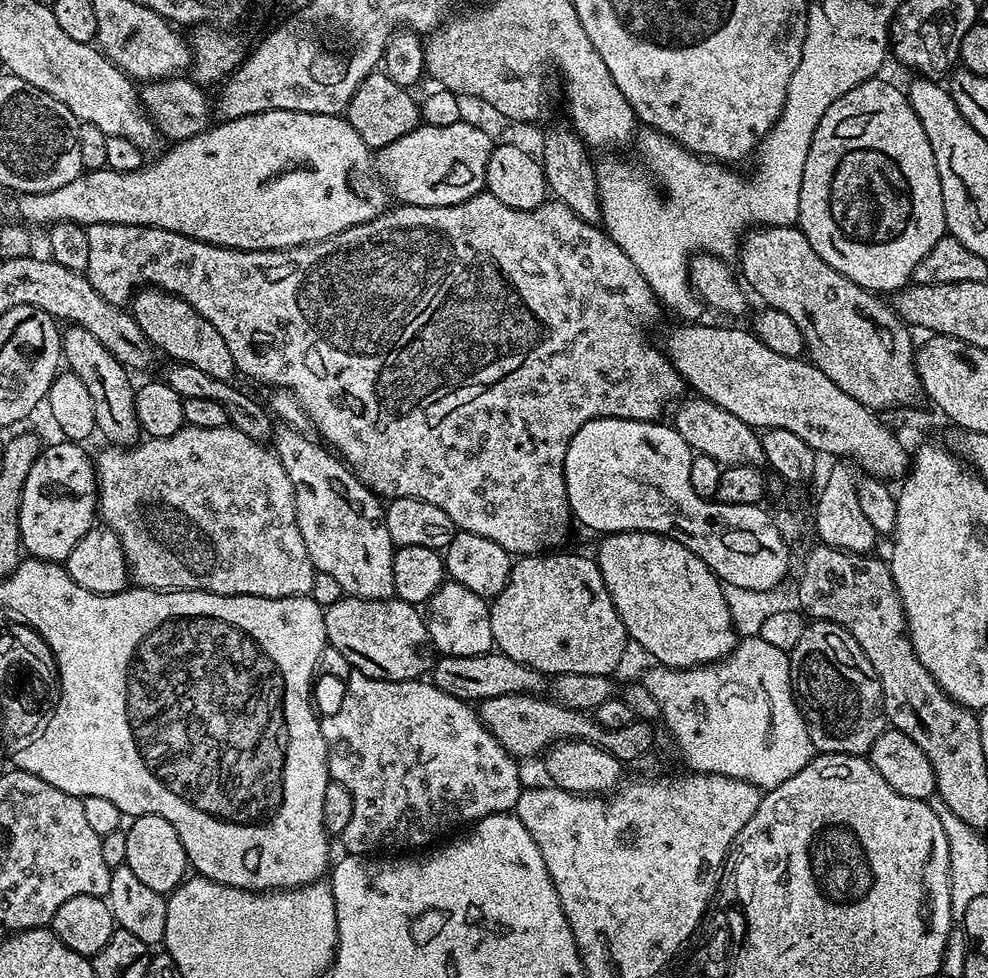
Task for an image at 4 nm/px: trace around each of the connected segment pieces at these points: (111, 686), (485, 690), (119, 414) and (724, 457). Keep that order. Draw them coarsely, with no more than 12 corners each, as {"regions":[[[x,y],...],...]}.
{"regions":[[[21,559],[60,702],[19,771],[189,865],[329,871],[322,604]],[[499,650],[441,655],[431,683],[459,700],[543,693],[545,673]],[[90,330],[62,332],[67,367],[112,446],[141,439],[136,388]],[[703,398],[679,401],[674,426],[721,466],[764,464],[757,429]]]}

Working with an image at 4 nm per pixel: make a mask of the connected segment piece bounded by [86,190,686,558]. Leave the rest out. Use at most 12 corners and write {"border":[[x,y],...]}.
{"border":[[487,190],[297,248],[87,225],[381,498],[513,557],[686,385],[603,227]]}

